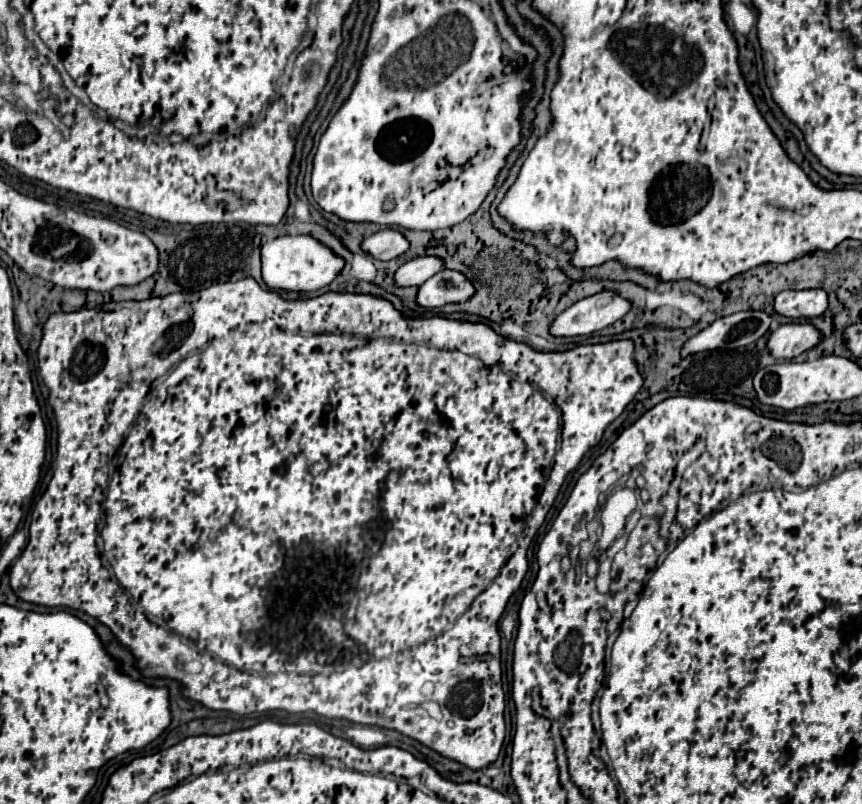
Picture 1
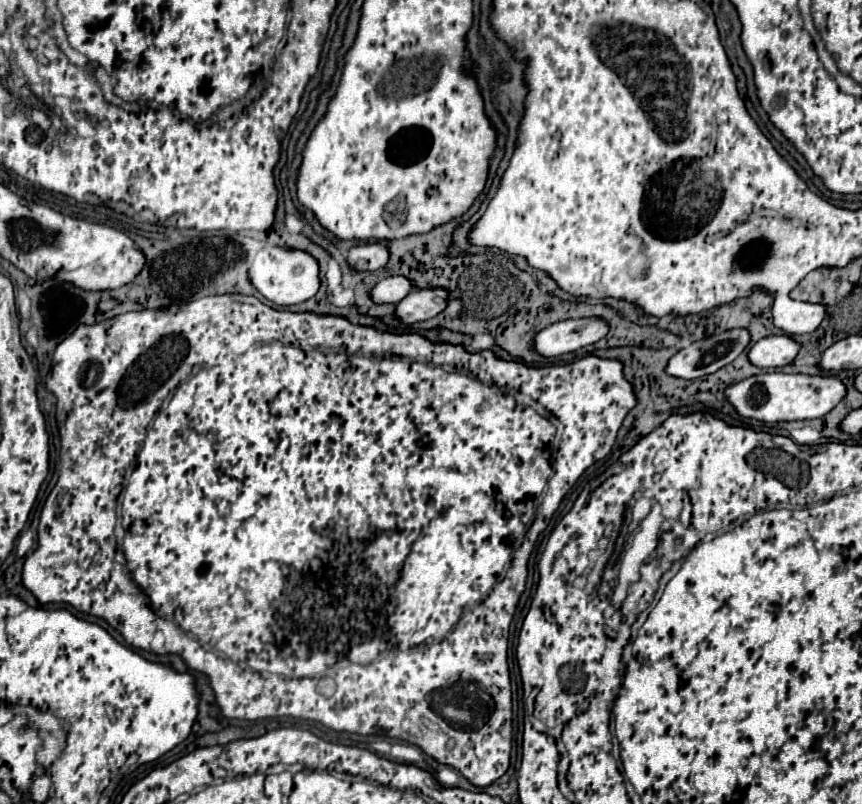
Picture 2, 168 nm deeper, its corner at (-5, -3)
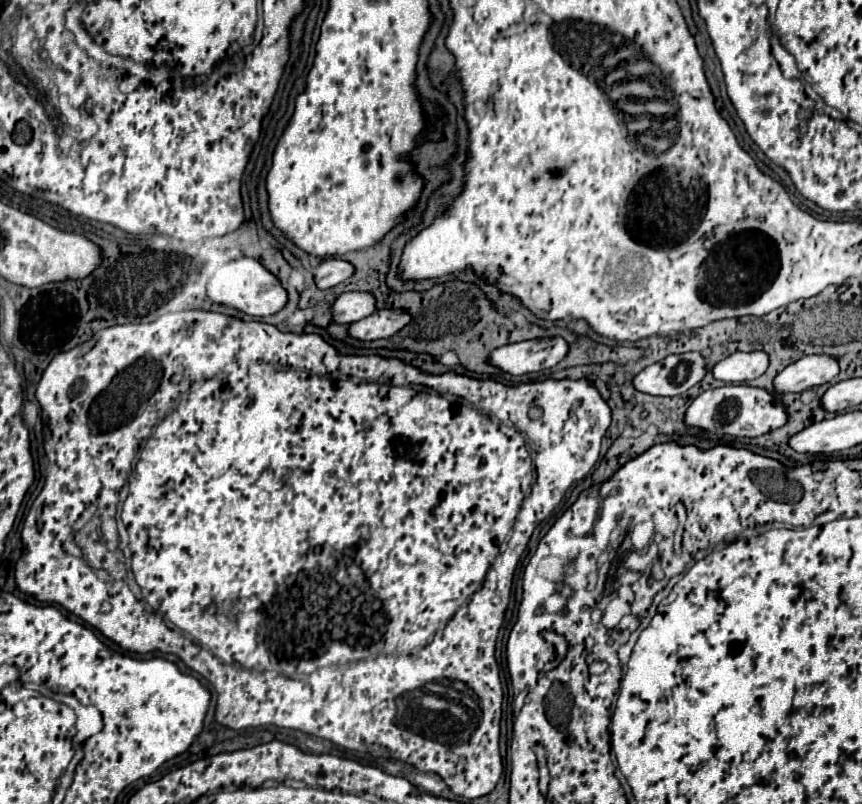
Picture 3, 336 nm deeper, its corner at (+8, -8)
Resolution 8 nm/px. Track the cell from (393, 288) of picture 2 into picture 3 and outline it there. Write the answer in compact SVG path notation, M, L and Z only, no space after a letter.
M345 292L331 306L335 324L353 324L375 312L375 298L369 292Z

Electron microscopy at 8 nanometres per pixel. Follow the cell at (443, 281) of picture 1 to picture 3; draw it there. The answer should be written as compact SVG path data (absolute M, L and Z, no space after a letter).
M377 310L371 316L349 326L349 336L355 340L371 342L379 338L389 338L399 332L409 322L409 314L401 310Z

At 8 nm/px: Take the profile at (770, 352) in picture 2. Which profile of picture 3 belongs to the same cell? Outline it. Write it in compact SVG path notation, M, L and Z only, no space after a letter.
M735 352L713 366L713 378L729 384L739 384L745 380L759 378L769 366L769 356L765 352Z

